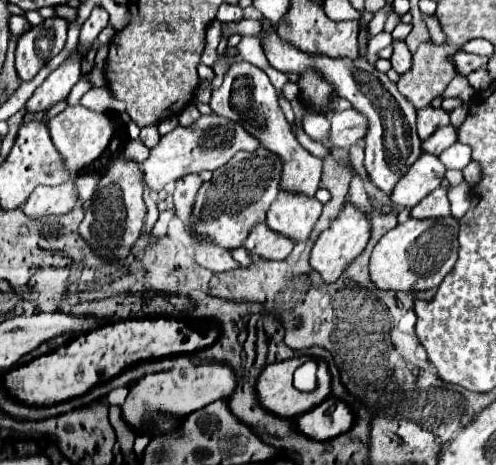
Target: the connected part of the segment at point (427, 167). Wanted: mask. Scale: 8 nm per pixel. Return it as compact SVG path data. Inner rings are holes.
M421 153L409 173L395 185L391 201L403 207L415 207L423 197L441 185L445 179L445 165L431 153Z

